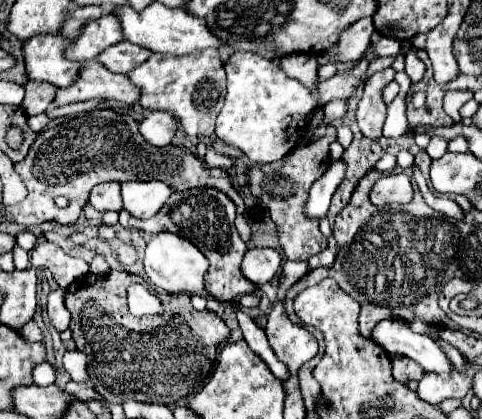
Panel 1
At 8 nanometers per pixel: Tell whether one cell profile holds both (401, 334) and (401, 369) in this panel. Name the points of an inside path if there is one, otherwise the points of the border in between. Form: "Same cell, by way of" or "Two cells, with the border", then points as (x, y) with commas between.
Two cells, with the border (391, 355), (407, 356), (409, 359), (418, 362), (418, 364), (420, 364), (420, 366), (422, 366), (422, 368), (424, 368), (425, 371)

